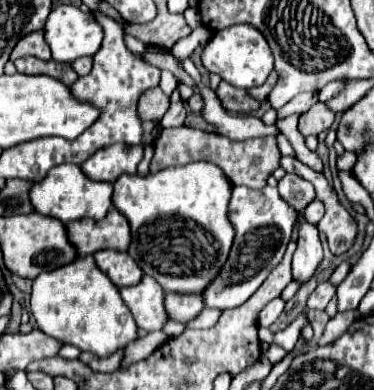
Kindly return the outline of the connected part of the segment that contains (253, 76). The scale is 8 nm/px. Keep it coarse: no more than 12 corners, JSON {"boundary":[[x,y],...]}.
{"boundary":[[249,24],[217,30],[201,52],[207,72],[243,90],[273,70]]}

